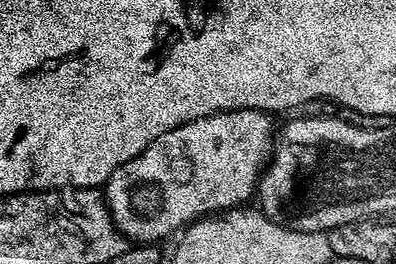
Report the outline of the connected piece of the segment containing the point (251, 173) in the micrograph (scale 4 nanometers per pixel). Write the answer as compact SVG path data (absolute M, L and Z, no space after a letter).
M224 112L186 122L159 134L157 140L150 142L136 158L115 169L105 183L105 201L111 218L125 238L135 244L155 244L160 241L158 238L167 238L174 230L182 231L188 224L214 212L230 211L246 203L243 201L250 194L252 197L261 167L269 154L269 142L267 146L261 127L235 126L235 117L234 113Z

